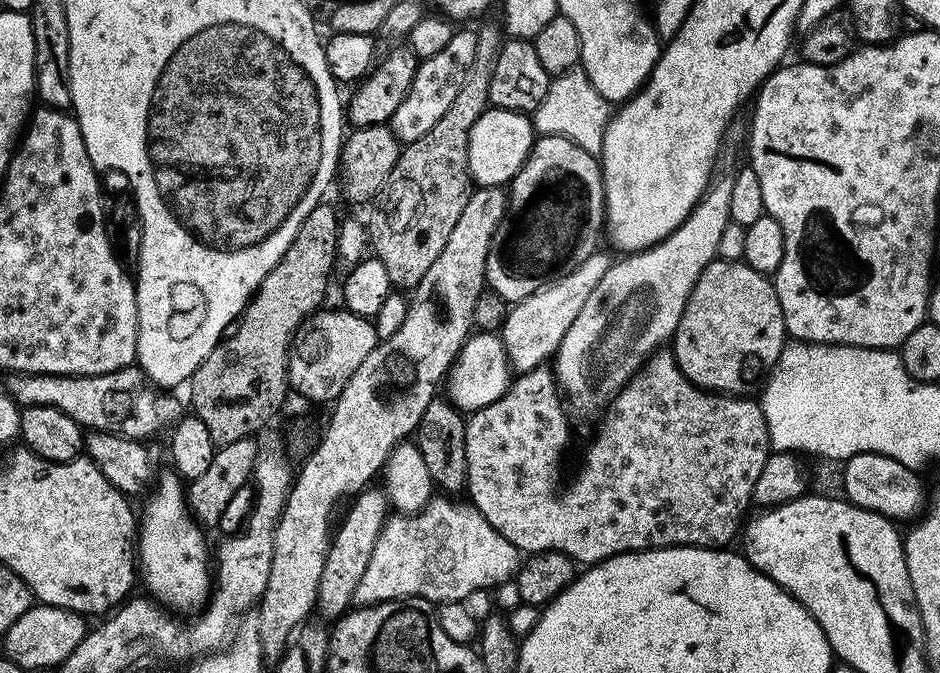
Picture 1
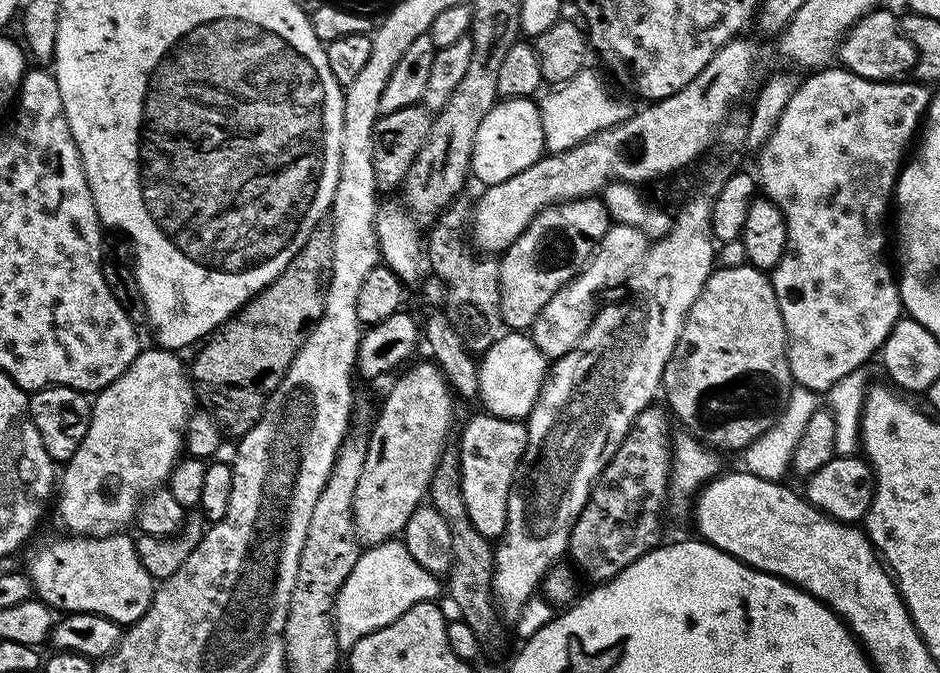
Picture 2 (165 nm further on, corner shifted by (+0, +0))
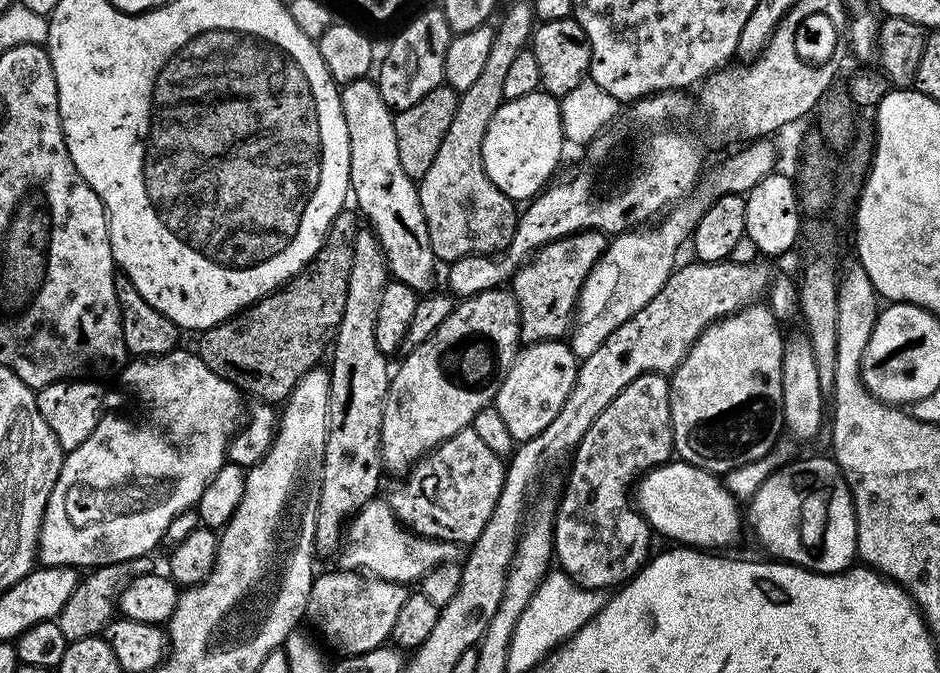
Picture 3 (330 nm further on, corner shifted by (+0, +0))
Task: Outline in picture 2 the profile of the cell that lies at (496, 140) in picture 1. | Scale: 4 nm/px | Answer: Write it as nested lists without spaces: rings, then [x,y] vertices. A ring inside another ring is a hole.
[[[532,98],[501,99],[489,110],[486,118],[482,118],[482,126],[478,126],[470,172],[484,186],[506,182],[506,178],[514,178],[514,174],[534,166],[545,152],[539,103]]]

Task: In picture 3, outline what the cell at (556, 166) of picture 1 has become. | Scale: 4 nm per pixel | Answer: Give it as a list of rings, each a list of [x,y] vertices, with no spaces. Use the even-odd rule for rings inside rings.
[[[575,232],[566,238],[558,238],[542,246],[531,256],[527,264],[520,265],[510,281],[510,290],[520,304],[520,338],[525,345],[537,344],[543,340],[564,340],[574,324],[576,302],[592,267],[608,249],[609,237],[602,232]]]

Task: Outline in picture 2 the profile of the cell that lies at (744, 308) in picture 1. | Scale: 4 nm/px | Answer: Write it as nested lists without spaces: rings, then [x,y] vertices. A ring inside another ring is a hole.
[[[751,266],[717,267],[693,302],[673,356],[664,368],[662,396],[668,399],[667,407],[675,422],[677,420],[688,431],[685,433],[713,450],[743,450],[772,428],[793,391],[794,381],[788,365],[788,335],[769,273]]]

